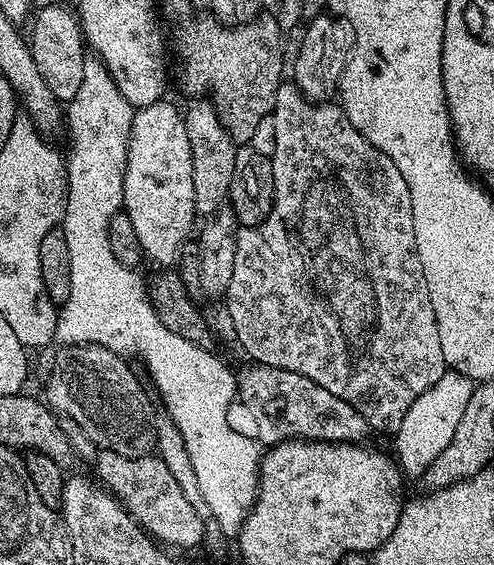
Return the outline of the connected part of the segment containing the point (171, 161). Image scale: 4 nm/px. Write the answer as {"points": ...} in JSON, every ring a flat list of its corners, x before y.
{"points":[[158,101,156,103,152,103,151,105,140,108,140,110,134,114,133,124,131,125,131,133,129,134,127,165,125,166,125,201,123,204,123,211,124,214,128,215,131,225,135,229,135,237,139,237,139,245,141,246,142,252,144,252,148,258,150,255,151,258,161,263,159,265,173,265,178,262,181,248,185,246,187,240,194,234,195,223,193,227,193,219,195,220,197,210,195,209,195,181,193,180,191,141,188,140,187,129,185,128,185,117,184,114,182,114,182,112,179,110,179,107,177,111,175,104,165,102,166,101]]}

